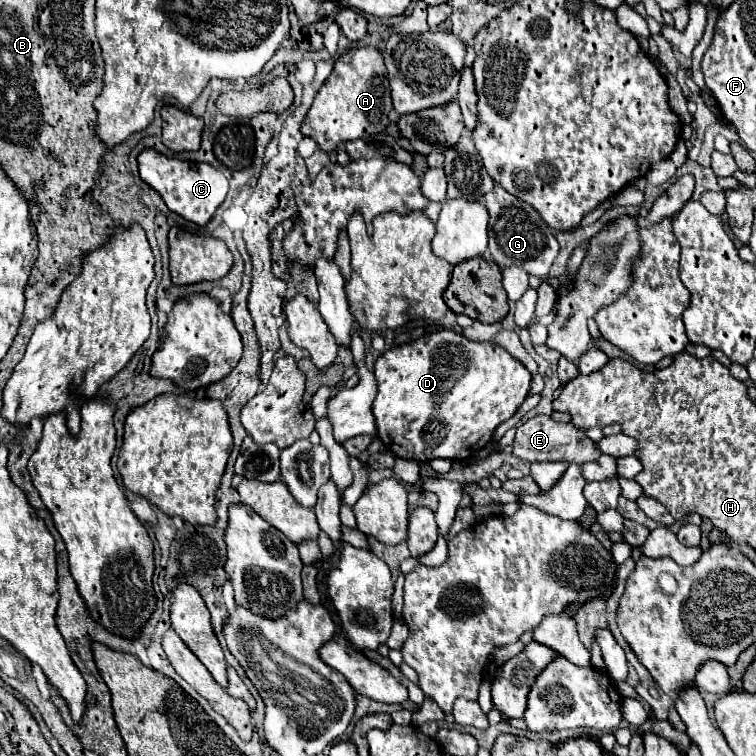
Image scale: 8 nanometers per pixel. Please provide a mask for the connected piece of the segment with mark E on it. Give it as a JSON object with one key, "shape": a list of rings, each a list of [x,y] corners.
{"shape":[[[548,415],[530,417],[526,423],[518,427],[512,453],[518,459],[530,461],[530,463],[532,461],[568,461],[568,463],[578,463],[578,465],[590,463],[602,455],[596,443],[582,429],[574,427],[572,423],[556,423]]]}

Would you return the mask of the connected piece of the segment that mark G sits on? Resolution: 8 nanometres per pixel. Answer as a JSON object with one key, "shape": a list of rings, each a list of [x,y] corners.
{"shape":[[[500,185],[494,187],[488,195],[484,195],[486,209],[490,213],[490,243],[488,249],[492,253],[492,259],[500,267],[510,267],[518,265],[522,267],[528,275],[536,275],[546,279],[556,255],[558,255],[558,241],[554,237],[554,231],[540,219],[540,215],[524,201],[516,199],[508,191],[504,191]]]}

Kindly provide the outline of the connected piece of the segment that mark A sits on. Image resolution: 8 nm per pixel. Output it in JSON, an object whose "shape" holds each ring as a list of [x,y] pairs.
{"shape":[[[374,47],[348,49],[336,59],[332,75],[318,91],[300,131],[304,137],[314,139],[324,153],[330,153],[336,149],[338,143],[364,139],[384,131],[388,125],[390,109],[390,85],[380,51]]]}

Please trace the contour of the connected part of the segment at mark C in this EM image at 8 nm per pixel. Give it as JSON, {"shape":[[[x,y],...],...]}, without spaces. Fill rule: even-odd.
{"shape":[[[144,149],[138,155],[138,165],[140,165],[140,177],[154,191],[160,193],[166,207],[198,225],[206,225],[212,219],[216,207],[224,201],[224,197],[228,193],[228,179],[216,167],[212,167],[208,163],[168,159],[154,149]]]}

